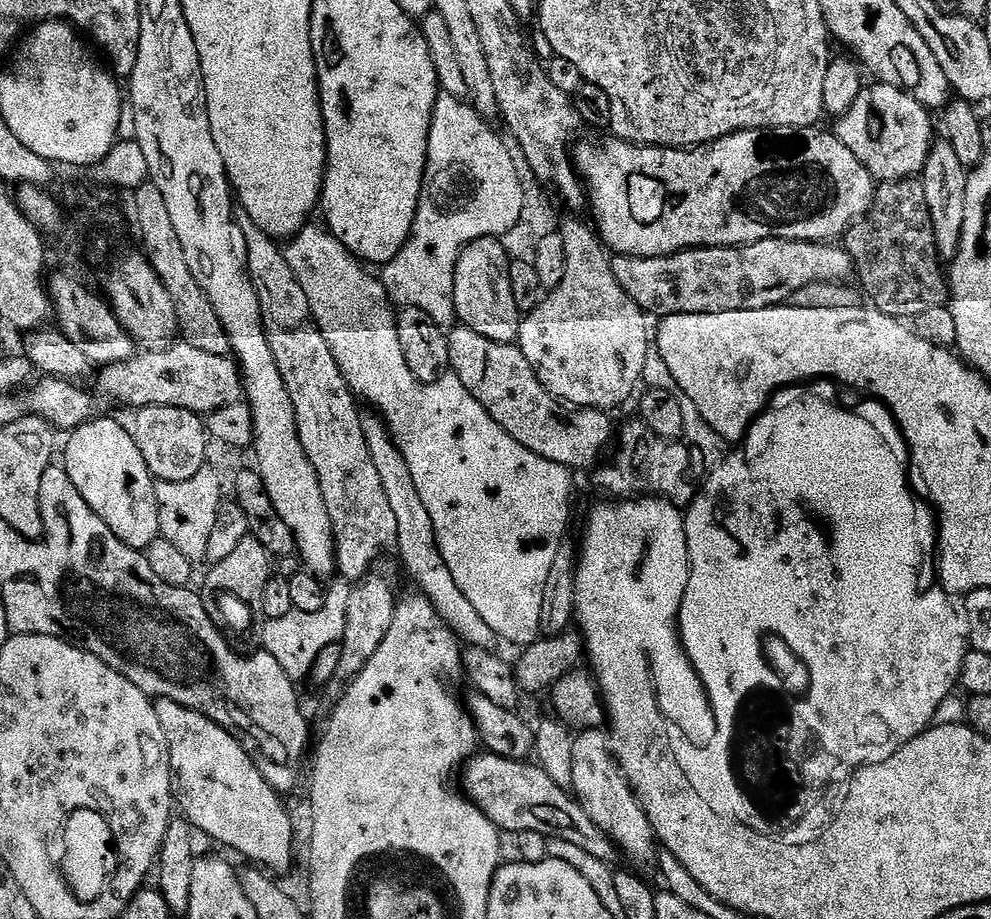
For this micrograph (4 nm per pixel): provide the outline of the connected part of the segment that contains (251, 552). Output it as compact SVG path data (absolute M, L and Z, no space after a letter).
M249 534L242 542L238 542L238 547L224 561L211 565L207 569L208 577L204 580L204 592L202 591L204 609L210 619L215 620L220 626L254 623L264 612L264 591L268 588L268 563L268 552Z

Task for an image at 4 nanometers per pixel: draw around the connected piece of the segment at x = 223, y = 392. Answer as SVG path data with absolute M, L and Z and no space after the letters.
M183 342L173 343L163 350L145 351L126 362L105 364L99 372L101 394L108 400L125 404L131 410L174 406L197 414L207 414L227 404L239 404L242 400L242 377L233 359L194 350Z

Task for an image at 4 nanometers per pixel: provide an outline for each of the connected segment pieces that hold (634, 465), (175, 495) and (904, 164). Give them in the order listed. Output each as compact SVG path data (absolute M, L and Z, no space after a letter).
M633 418L621 428L619 425L614 440L615 448L616 461L605 468L595 469L596 484L608 495L605 497L659 498L670 501L681 510L687 509L691 504L697 494L698 484L692 481L693 453L683 443L663 440L641 419Z
M206 466L198 470L194 478L186 478L186 482L161 480L155 485L155 489L160 515L160 536L191 562L203 561L206 542L210 542L210 530L214 530L214 518L218 518L218 510L222 503L220 480L216 477L215 470L212 466Z
M872 82L872 85L869 83L862 88L854 99L854 104L835 121L834 134L842 142L842 146L846 146L846 150L850 150L850 154L854 154L854 158L858 158L862 166L866 166L873 180L877 182L907 180L919 177L923 173L926 158L934 143L932 120L928 116L931 116L929 109L922 107L914 98L910 98L910 94L889 84Z

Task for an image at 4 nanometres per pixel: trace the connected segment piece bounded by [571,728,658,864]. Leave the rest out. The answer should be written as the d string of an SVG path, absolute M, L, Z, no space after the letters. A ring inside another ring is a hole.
M595 728L589 732L579 733L573 739L574 778L571 791L574 793L582 810L590 814L590 822L598 826L616 845L628 860L636 864L648 864L657 859L658 844L656 831L652 828L646 810L638 802L634 790L628 785L628 779L616 755L612 752L612 737L607 731Z

